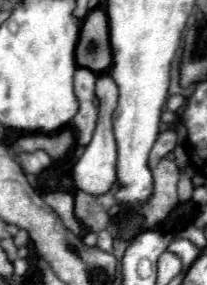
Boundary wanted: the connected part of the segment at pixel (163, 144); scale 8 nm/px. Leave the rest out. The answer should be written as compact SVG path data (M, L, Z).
M166 130L158 136L152 152L150 152L150 160L148 160L148 166L156 168L156 164L160 162L162 156L166 156L168 152L172 152L176 148L176 132L174 130Z

